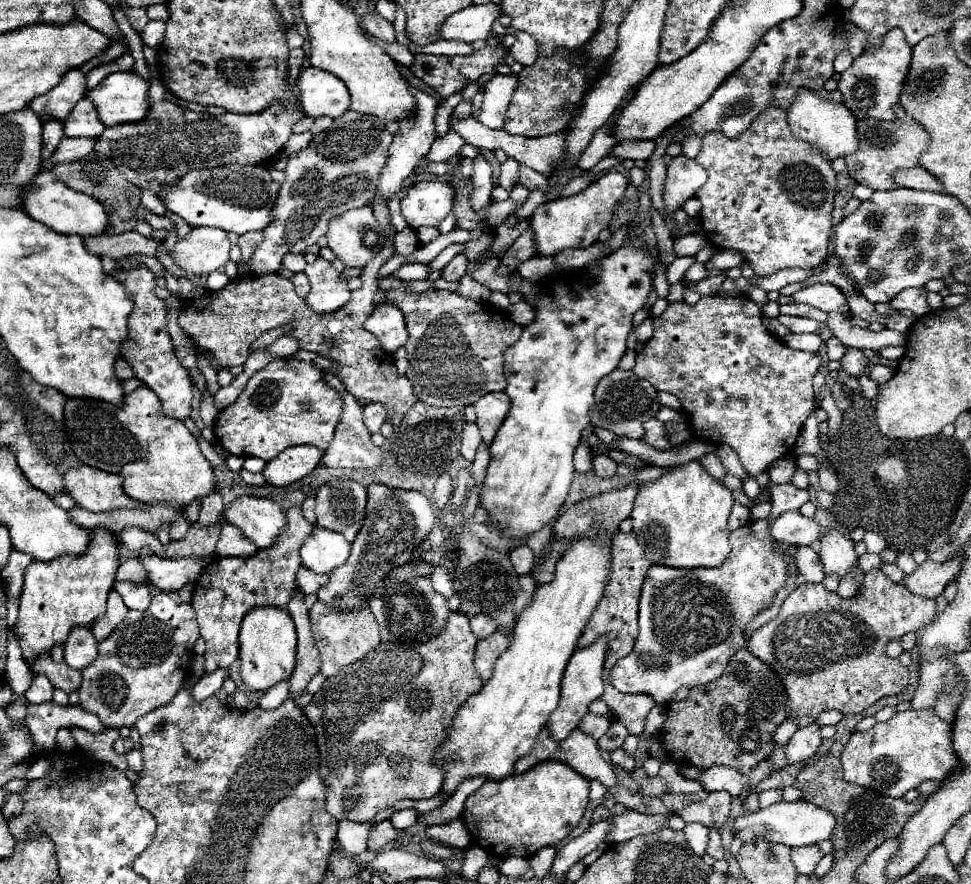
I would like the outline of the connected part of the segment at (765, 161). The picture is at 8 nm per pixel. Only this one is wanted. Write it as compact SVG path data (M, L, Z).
M783 108L763 110L755 122L739 136L727 138L725 134L705 134L701 150L695 158L707 170L707 182L695 192L701 202L701 228L705 238L715 248L737 250L745 262L751 264L757 276L769 276L781 268L815 268L829 250L831 238L831 212L835 196L835 172L815 144L795 138L787 124Z

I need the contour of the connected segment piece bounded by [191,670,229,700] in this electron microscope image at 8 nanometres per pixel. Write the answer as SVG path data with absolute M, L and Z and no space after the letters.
M215 670L215 672L211 672L211 674L205 674L205 676L191 688L193 700L205 700L205 698L213 696L213 692L215 692L217 688L221 688L221 684L223 684L223 680L225 680L227 676L229 676L227 670Z

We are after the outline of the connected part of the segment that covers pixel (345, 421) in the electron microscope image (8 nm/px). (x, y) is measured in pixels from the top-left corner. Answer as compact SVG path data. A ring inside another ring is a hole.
M343 394L343 404L343 416L335 428L331 446L323 452L323 464L339 468L375 468L381 462L381 450L369 440L363 424L363 408L351 394Z

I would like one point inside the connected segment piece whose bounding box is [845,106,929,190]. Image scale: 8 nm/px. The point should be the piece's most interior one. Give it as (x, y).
(884, 147)

